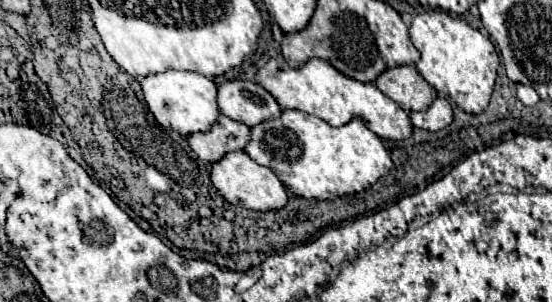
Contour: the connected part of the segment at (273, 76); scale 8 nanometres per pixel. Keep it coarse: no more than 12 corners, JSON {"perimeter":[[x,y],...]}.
{"perimeter":[[273,57],[255,79],[281,109],[405,139],[409,115],[323,59]]}

